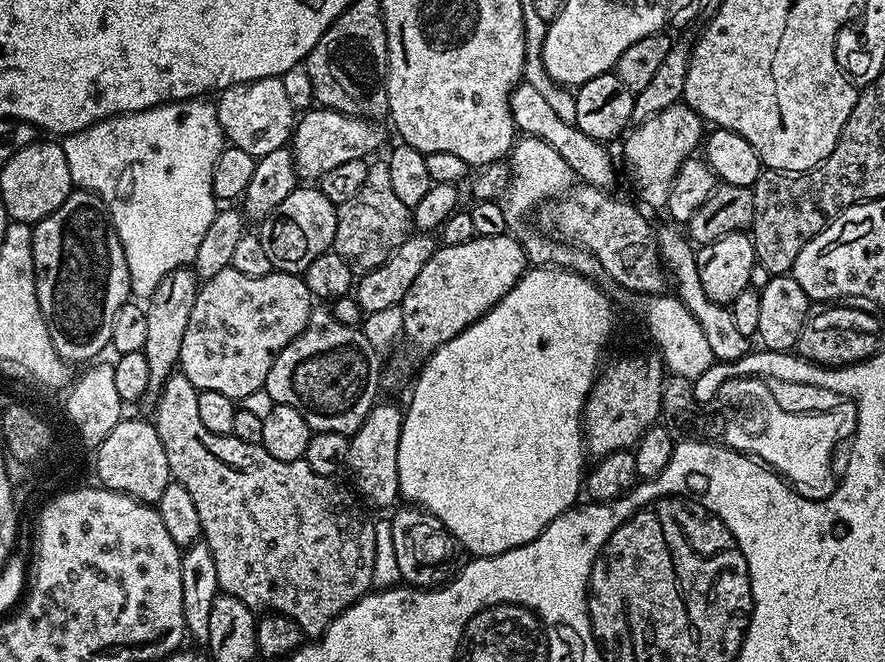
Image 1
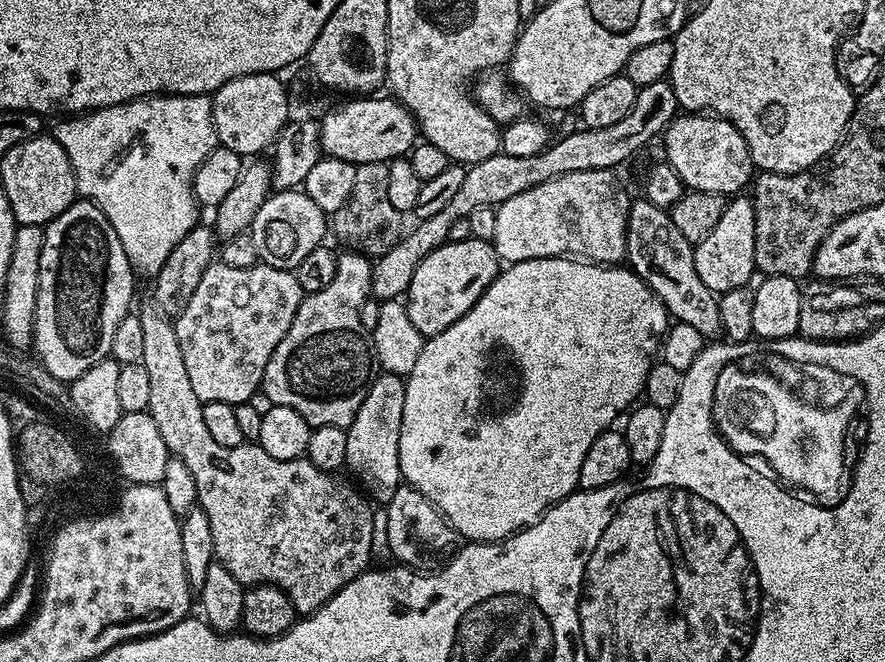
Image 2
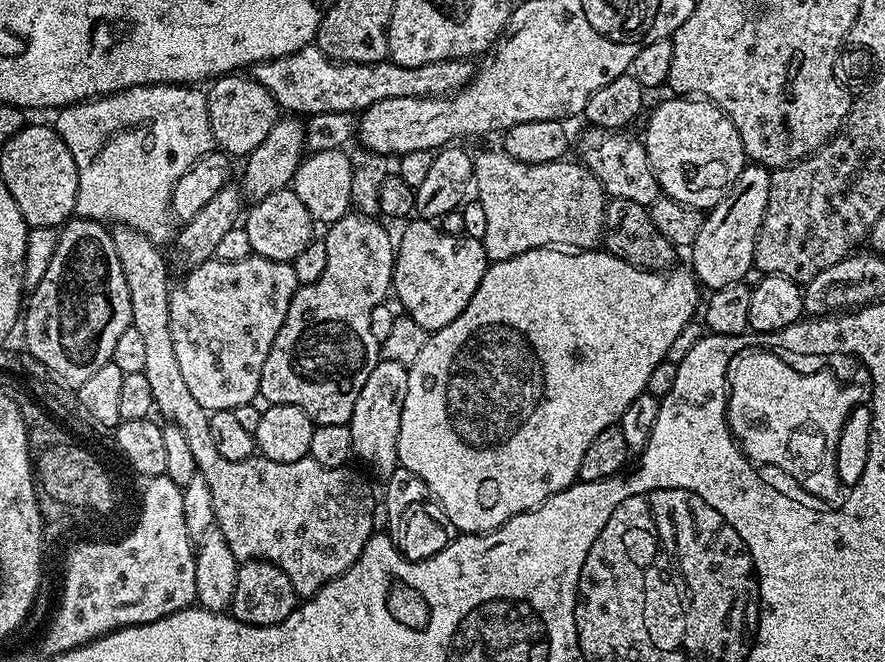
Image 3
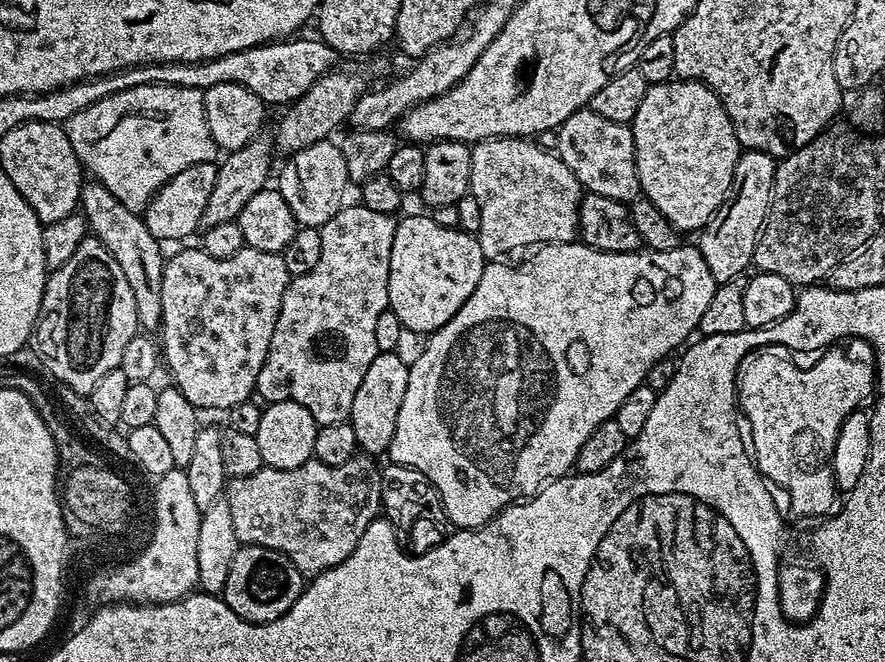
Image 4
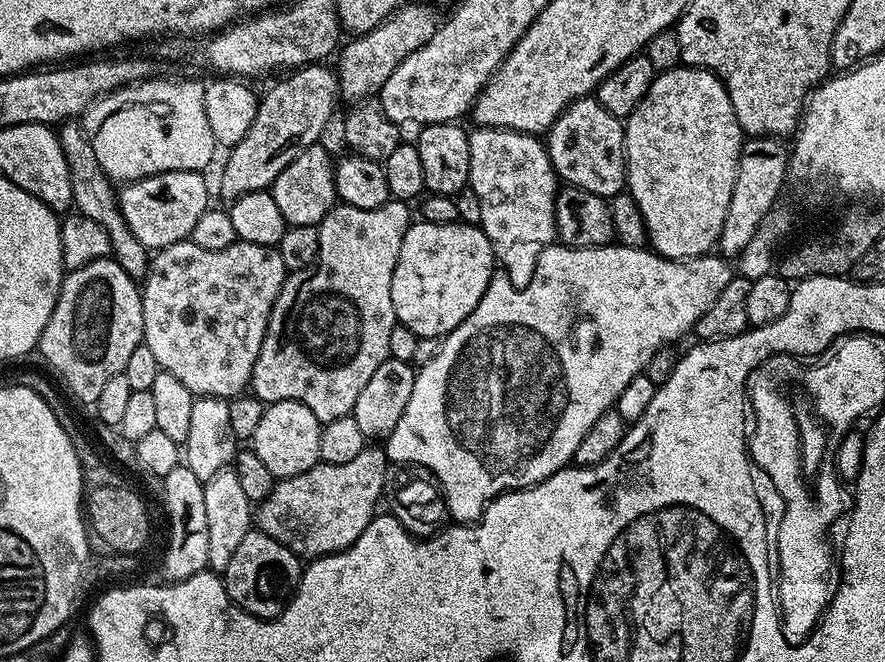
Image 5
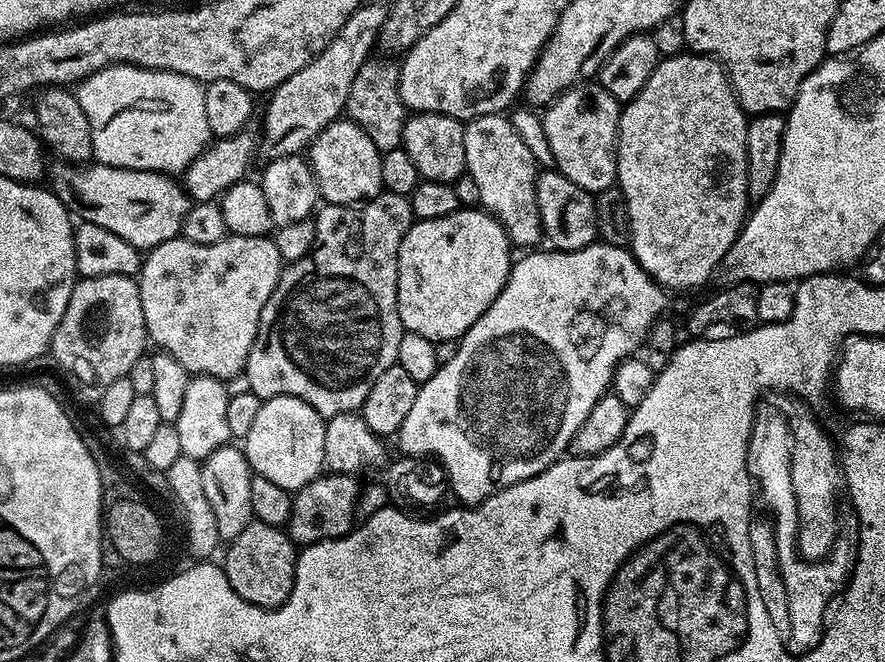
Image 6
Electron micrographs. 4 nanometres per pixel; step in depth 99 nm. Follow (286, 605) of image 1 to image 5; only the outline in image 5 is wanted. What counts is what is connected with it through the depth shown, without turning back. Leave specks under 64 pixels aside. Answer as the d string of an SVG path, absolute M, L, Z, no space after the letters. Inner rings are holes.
M76 118L66 120L59 125L58 135L62 144L62 154L66 154L66 166L70 166L70 186L75 211L86 218L94 218L94 222L98 222L98 226L106 230L114 259L120 263L122 270L126 270L126 274L130 274L132 280L143 281L148 275L149 249L144 248L142 242L134 238L130 226L126 226L126 218L122 218L117 189L110 177L102 170L83 123ZM366 446L355 458L350 458L350 462L317 462L302 474L286 476L273 483L268 497L259 501L255 509L255 527L270 534L274 542L282 542L282 546L286 546L295 556L305 561L317 560L319 556L333 556L335 552L346 550L354 542L358 542L362 530L370 526L372 517L375 516L375 503L385 495L389 471L388 453L380 446Z

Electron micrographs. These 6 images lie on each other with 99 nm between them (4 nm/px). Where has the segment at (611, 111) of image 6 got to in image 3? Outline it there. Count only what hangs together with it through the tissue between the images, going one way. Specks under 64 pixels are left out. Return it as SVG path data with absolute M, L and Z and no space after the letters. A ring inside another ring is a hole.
M585 127L585 132L580 136L579 163L602 182L605 197L626 202L638 202L650 206L661 196L660 183L650 166L650 158L644 149L643 139L627 136L624 130L611 128Z

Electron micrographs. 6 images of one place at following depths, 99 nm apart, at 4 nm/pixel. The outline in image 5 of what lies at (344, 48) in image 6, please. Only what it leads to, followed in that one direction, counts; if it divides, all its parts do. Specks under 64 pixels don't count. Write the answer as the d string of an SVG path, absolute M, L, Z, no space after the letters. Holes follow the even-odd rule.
M323 63L305 64L303 68L298 68L287 73L285 80L280 80L268 93L259 97L260 105L254 114L254 122L250 130L246 130L246 138L238 142L227 153L224 160L224 169L220 172L220 192L228 202L237 200L242 194L251 192L263 192L271 189L272 184L306 150L311 144L317 143L321 139L324 127L332 120L332 111L336 108L336 100L340 96L340 83L336 81L335 71Z

